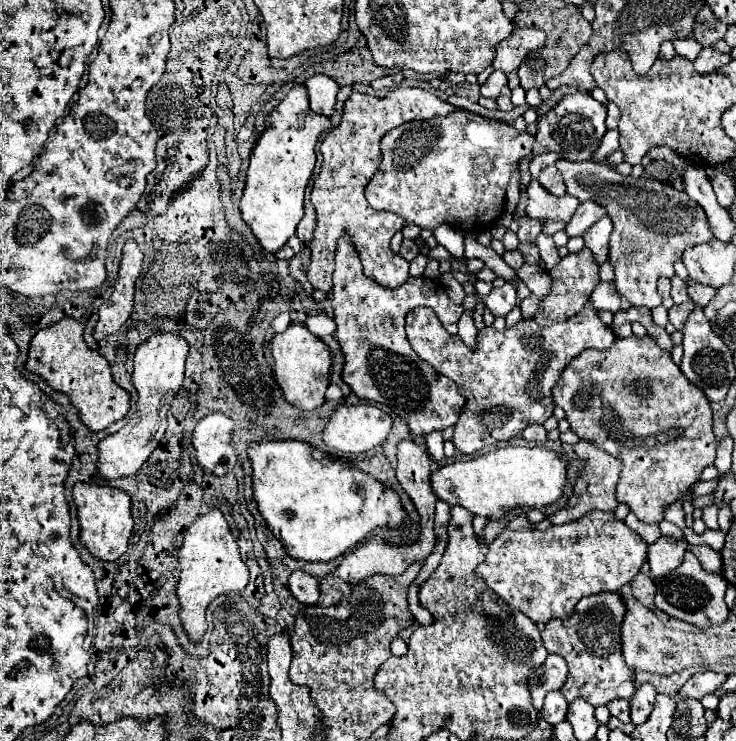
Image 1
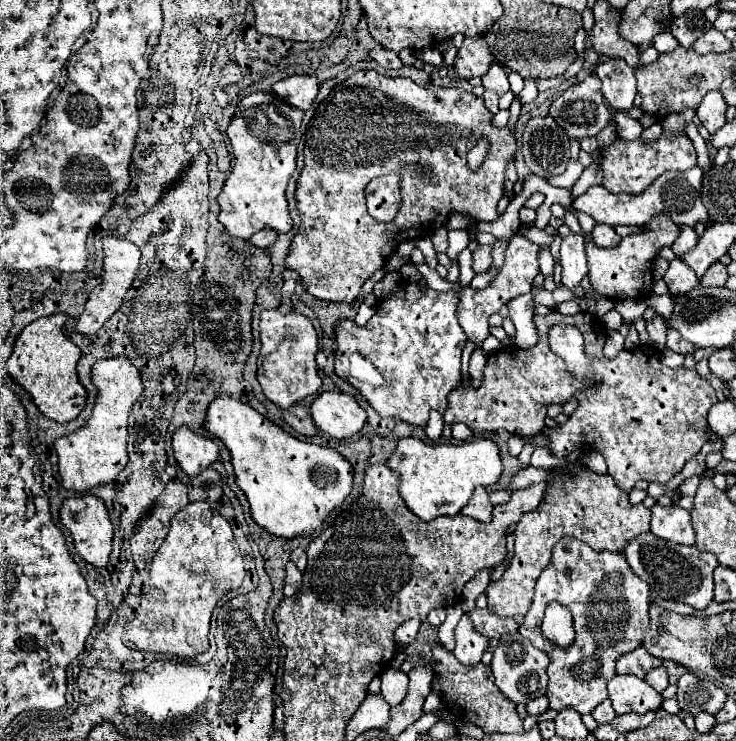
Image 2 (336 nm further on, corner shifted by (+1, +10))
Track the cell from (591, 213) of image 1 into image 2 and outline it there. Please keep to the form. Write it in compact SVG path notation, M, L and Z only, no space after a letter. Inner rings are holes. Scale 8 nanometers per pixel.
M569 233L561 243L561 267L563 267L563 285L573 289L587 275L587 255L585 243L579 233Z

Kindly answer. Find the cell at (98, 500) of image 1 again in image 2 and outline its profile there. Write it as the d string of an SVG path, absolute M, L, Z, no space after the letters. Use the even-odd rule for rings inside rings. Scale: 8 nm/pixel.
M81 495L81 497L71 497L65 499L61 505L61 523L71 531L73 543L81 559L95 567L105 567L109 561L109 555L113 551L113 523L109 521L107 507L103 499L93 497L93 495Z

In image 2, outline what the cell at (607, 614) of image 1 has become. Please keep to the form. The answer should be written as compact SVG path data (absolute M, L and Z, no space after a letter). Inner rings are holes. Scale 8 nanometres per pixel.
M563 537L553 549L551 565L541 573L531 609L523 615L519 625L519 633L551 659L547 667L549 701L545 695L529 701L527 713L541 715L549 705L557 711L573 707L579 713L591 713L603 703L607 699L607 681L615 675L615 661L641 645L649 627L649 603L649 585L631 571L623 553L593 551L575 537ZM551 601L559 601L573 615L575 641L567 647L549 641L541 631L543 613Z

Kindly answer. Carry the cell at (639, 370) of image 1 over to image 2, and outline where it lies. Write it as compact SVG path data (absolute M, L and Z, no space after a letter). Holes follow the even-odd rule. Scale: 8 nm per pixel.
M553 325L549 331L549 345L551 351L565 361L567 371L573 377L589 383L587 389L575 393L577 409L569 415L567 423L557 427L545 427L541 431L541 435L549 441L547 449L555 457L567 459L569 453L575 449L593 449L605 457L609 465L609 475L615 479L617 487L623 491L631 491L639 479L649 483L671 481L685 467L685 463L693 459L709 441L707 413L717 403L717 397L711 383L699 377L695 369L671 369L663 365L661 351L653 345L639 345L633 351L621 351L613 359L587 357L583 349L583 335L573 325Z

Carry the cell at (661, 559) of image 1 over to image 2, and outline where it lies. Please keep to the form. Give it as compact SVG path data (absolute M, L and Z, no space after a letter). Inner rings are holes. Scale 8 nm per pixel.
M655 505L651 509L651 533L671 541L671 543L681 543L681 545L693 545L695 543L695 533L691 527L691 517L689 511L677 507L677 505L663 506Z

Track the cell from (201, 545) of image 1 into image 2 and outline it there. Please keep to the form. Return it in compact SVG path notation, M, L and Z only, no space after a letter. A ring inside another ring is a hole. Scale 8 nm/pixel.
M205 501L189 503L185 509L181 509L171 519L171 529L159 547L159 551L153 557L151 563L151 577L149 585L143 591L141 607L135 613L135 619L131 621L133 629L129 631L129 641L137 649L153 651L153 653L169 653L179 657L197 657L209 649L209 621L211 613L217 605L217 601L229 593L231 589L239 589L245 579L245 565L241 551L235 543L231 525L225 517L221 517L215 509L211 509Z

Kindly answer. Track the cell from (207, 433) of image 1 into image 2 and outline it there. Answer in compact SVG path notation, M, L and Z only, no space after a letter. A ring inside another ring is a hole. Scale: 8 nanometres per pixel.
M179 427L173 433L173 455L179 467L193 477L219 459L219 447L213 439L197 435L189 427Z

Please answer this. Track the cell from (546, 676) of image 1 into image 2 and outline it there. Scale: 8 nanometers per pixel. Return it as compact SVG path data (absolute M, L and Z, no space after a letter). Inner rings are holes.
M507 633L507 635L501 635L499 645L497 645L495 653L493 653L491 671L495 675L495 683L499 685L499 689L511 701L525 705L527 701L545 695L545 689L547 689L547 665L549 665L547 655L543 651L535 649L531 645L531 641L527 641L519 633Z

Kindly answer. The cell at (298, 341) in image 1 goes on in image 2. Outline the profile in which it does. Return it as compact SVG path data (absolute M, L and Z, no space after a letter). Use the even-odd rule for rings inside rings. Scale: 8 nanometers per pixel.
M263 311L261 313L261 355L259 355L259 373L257 379L269 401L287 409L305 397L317 395L321 389L321 377L315 363L319 351L317 333L311 321L299 313L281 313L281 311Z

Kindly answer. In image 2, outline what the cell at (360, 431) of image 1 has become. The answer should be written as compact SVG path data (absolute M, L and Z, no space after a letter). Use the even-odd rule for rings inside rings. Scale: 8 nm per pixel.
M337 389L321 393L311 405L311 415L315 427L335 439L353 437L367 423L367 413L357 399Z

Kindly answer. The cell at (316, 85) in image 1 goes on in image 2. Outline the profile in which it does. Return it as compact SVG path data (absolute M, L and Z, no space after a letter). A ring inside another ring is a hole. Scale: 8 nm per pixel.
M291 75L277 81L271 91L289 105L307 111L319 93L319 81L311 75Z

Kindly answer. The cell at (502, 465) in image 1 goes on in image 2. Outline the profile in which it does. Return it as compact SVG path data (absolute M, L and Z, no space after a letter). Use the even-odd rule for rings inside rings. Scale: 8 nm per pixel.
M401 439L389 457L389 469L401 475L401 495L405 505L423 521L439 515L457 515L469 501L475 487L495 487L503 475L499 447L491 439L469 441L461 445L427 445L421 439Z

